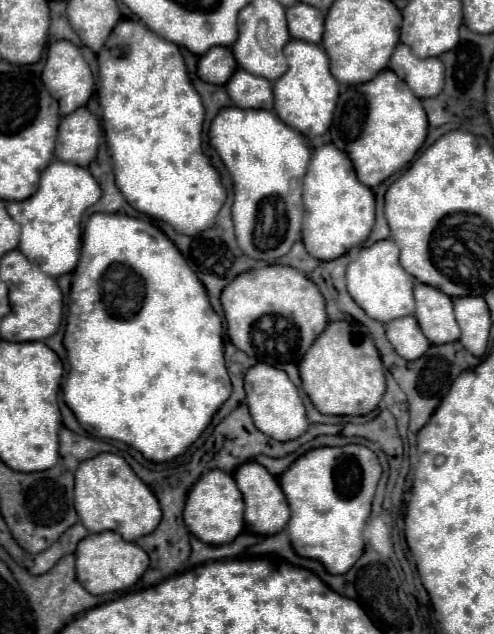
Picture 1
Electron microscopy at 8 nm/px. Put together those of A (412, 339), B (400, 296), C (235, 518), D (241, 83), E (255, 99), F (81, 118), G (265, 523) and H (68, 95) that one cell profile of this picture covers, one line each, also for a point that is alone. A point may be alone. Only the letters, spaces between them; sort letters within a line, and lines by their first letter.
A
B
C
D E
F
G
H

